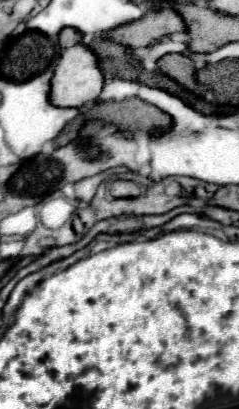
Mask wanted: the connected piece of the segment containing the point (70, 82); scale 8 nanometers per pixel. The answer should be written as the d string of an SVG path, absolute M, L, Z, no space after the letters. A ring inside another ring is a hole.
M65 27L59 33L59 49L61 49L61 59L55 67L55 75L51 79L51 103L57 107L81 107L85 103L93 103L99 99L105 77L99 67L97 55L81 43L81 33L73 27Z

